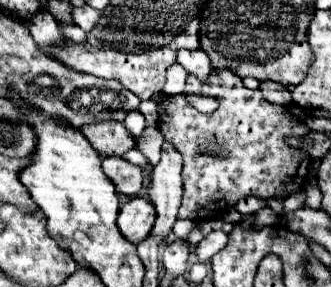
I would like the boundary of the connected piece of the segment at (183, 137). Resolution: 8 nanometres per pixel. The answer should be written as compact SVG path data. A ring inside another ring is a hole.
M212 71L212 79L208 79L206 85L212 87L210 93L216 99L226 99L226 101L220 101L218 111L210 115L204 115L193 108L186 101L185 95L162 97L158 105L160 107L158 127L162 133L176 133L176 149L180 151L184 159L184 169L182 169L184 193L182 193L182 207L180 207L178 217L192 219L192 221L206 221L212 217L214 219L220 217L226 207L234 207L240 199L246 199L246 197L286 199L298 193L306 181L310 159L304 155L304 151L288 147L284 143L284 137L286 135L308 135L310 127L294 119L286 107L268 103L258 89L256 91L246 89L242 79L234 75L232 71ZM200 155L214 157L216 161L196 161L194 157L200 157Z

